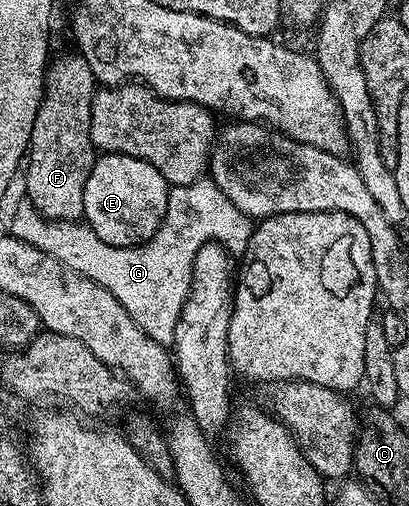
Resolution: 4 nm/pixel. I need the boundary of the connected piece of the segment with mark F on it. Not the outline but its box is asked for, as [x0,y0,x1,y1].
[25,53,97,221]

